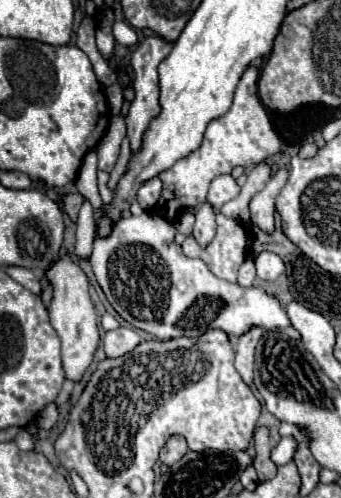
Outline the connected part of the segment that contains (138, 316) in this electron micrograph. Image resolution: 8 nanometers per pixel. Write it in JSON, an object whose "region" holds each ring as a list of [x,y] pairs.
{"region":[[[143,212],[141,216],[125,216],[123,220],[115,222],[113,232],[111,236],[107,236],[107,240],[99,240],[99,236],[95,236],[93,254],[89,260],[93,272],[111,306],[131,326],[145,330],[159,340],[171,340],[181,336],[199,338],[209,330],[223,330],[229,336],[241,336],[255,326],[263,330],[281,330],[291,326],[287,312],[277,296],[265,292],[259,286],[243,288],[237,282],[227,282],[223,278],[217,278],[203,260],[187,258],[183,254],[181,246],[175,242],[175,234],[177,234],[175,222],[155,212]]]}

